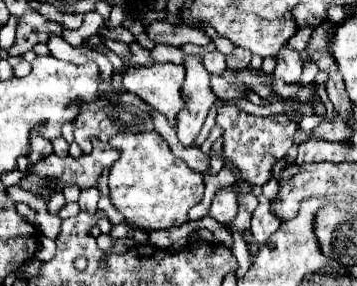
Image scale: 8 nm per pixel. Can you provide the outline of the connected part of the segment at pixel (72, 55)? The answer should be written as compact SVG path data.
M49 33L49 41L47 41L49 53L61 61L79 61L79 63L87 63L87 59L93 59L93 51L87 51L87 57L83 57L83 47L73 47L69 45L61 35Z

